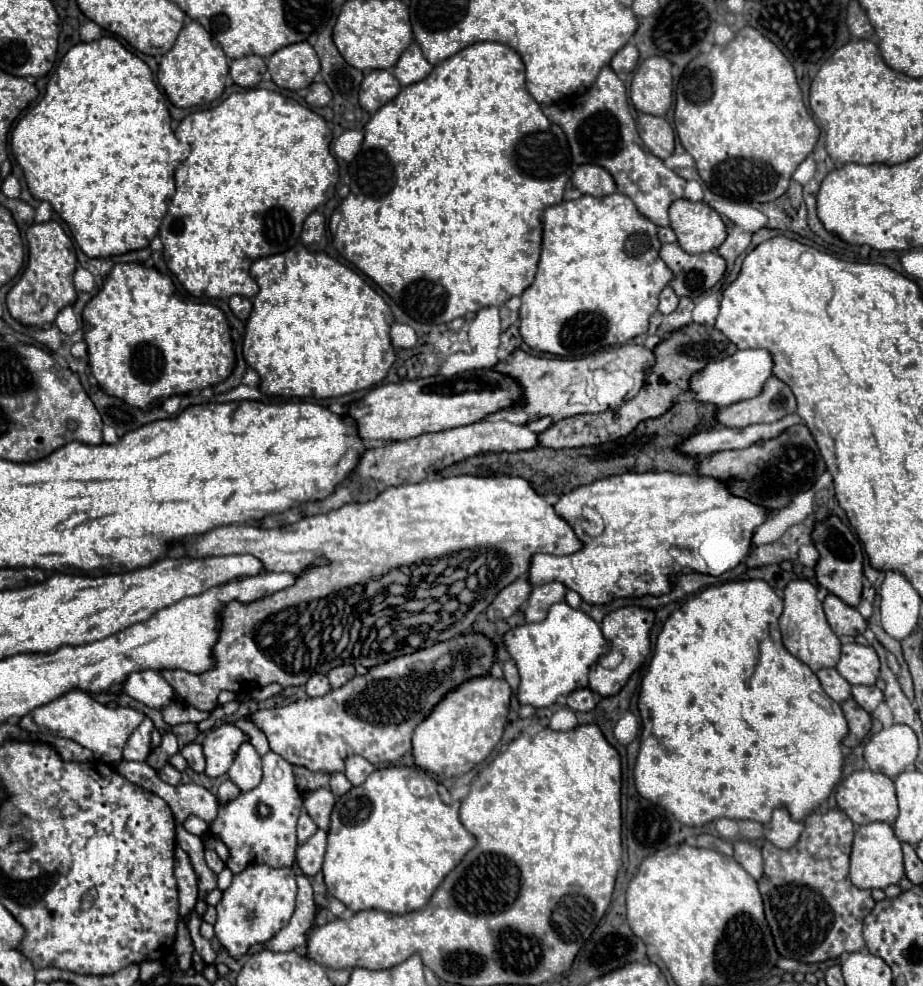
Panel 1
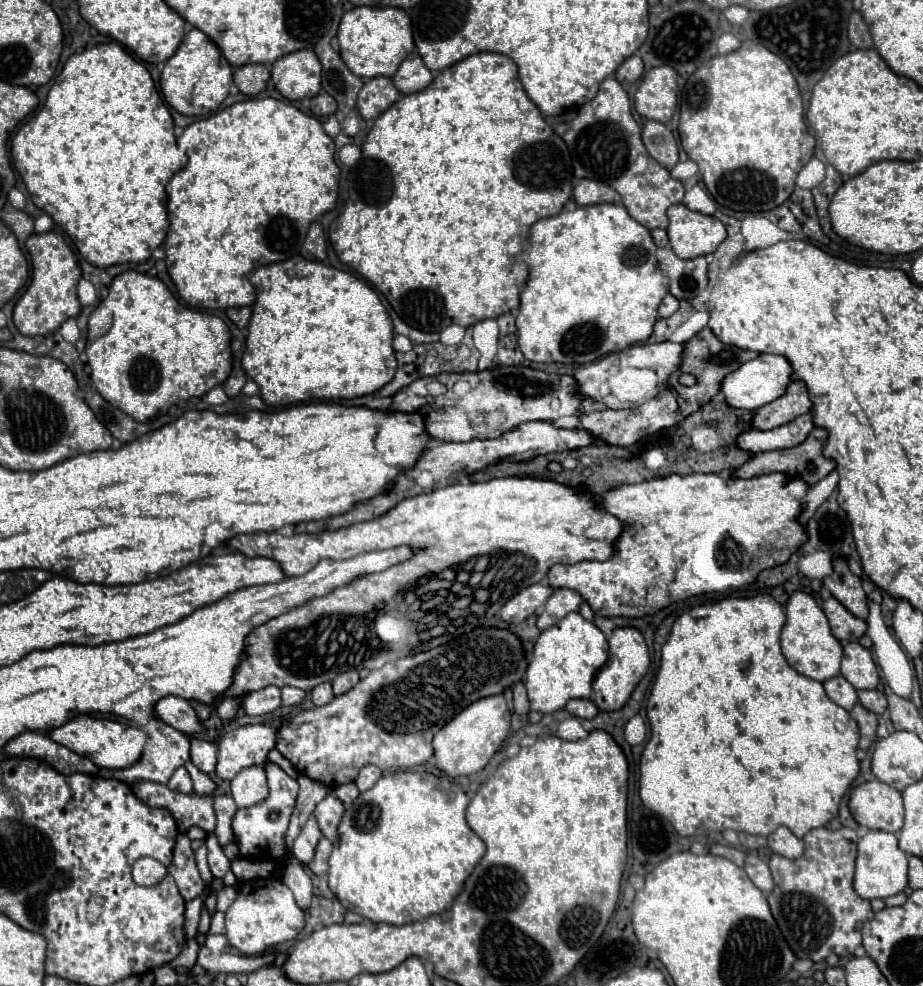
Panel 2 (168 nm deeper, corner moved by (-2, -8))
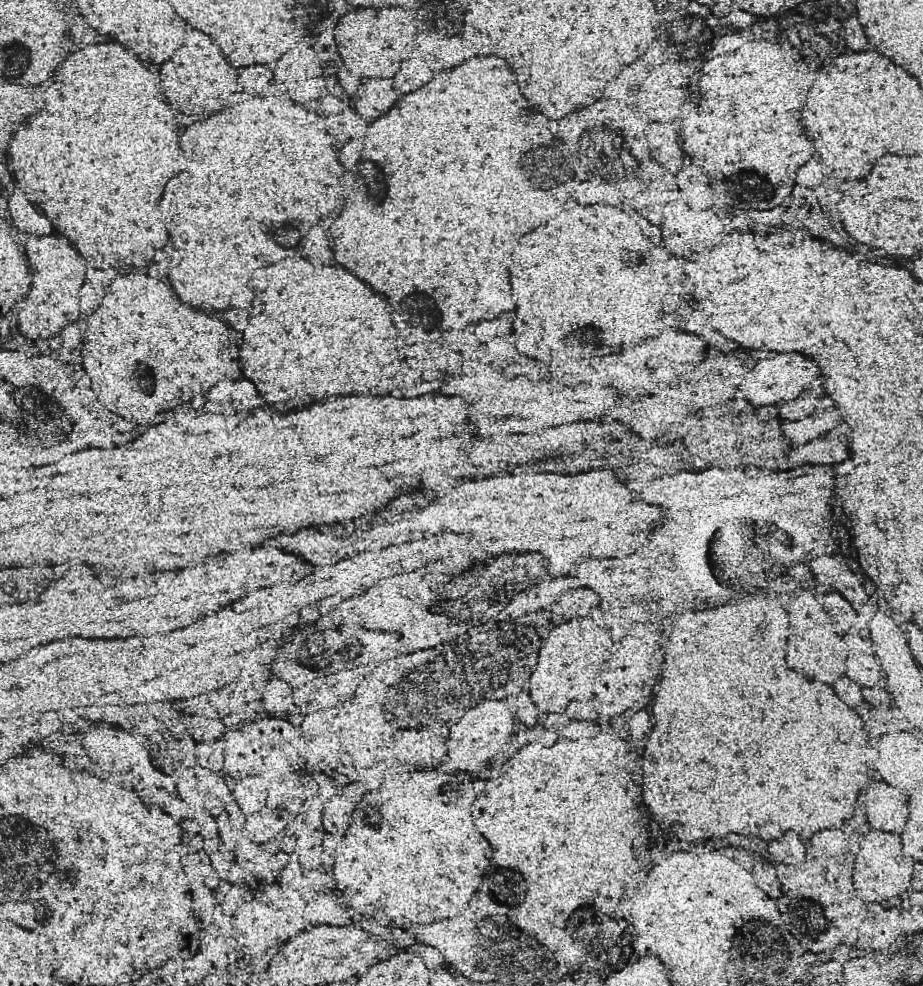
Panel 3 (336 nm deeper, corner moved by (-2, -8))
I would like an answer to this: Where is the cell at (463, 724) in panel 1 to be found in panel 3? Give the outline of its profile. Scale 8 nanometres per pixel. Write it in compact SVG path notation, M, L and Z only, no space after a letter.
M489 700L485 704L479 704L477 708L471 708L451 730L447 736L447 758L459 772L477 772L489 758L493 758L503 744L509 740L513 730L513 720L509 716L507 704L503 700Z

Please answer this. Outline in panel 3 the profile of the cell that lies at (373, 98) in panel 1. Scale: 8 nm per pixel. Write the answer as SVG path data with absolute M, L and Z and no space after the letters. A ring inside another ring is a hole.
M369 78L357 90L355 110L359 113L361 120L369 125L375 118L383 116L383 112L387 112L395 102L397 102L397 94L393 89L391 78ZM381 86L385 86L385 88L381 90Z

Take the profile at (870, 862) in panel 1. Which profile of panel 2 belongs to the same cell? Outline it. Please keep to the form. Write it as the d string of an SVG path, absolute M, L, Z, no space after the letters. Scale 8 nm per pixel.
M869 830L857 846L857 868L855 868L855 892L865 898L887 898L903 892L907 886L907 854L897 846L897 834L883 830Z

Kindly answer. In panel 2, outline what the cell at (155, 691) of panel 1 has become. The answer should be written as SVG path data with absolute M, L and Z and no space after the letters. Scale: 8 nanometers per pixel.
M165 696L153 706L153 714L183 734L201 732L203 726L191 704L179 696Z

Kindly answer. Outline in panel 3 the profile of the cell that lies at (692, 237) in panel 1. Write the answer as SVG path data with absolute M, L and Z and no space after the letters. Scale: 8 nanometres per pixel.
M669 200L663 206L663 222L659 224L663 246L671 256L709 248L721 232L721 220L711 210L695 212L681 200Z

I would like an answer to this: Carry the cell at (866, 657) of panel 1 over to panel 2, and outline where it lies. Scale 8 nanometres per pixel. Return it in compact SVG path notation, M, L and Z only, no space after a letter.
M845 644L841 676L857 690L873 690L879 684L877 666L871 658L871 652L861 644Z

